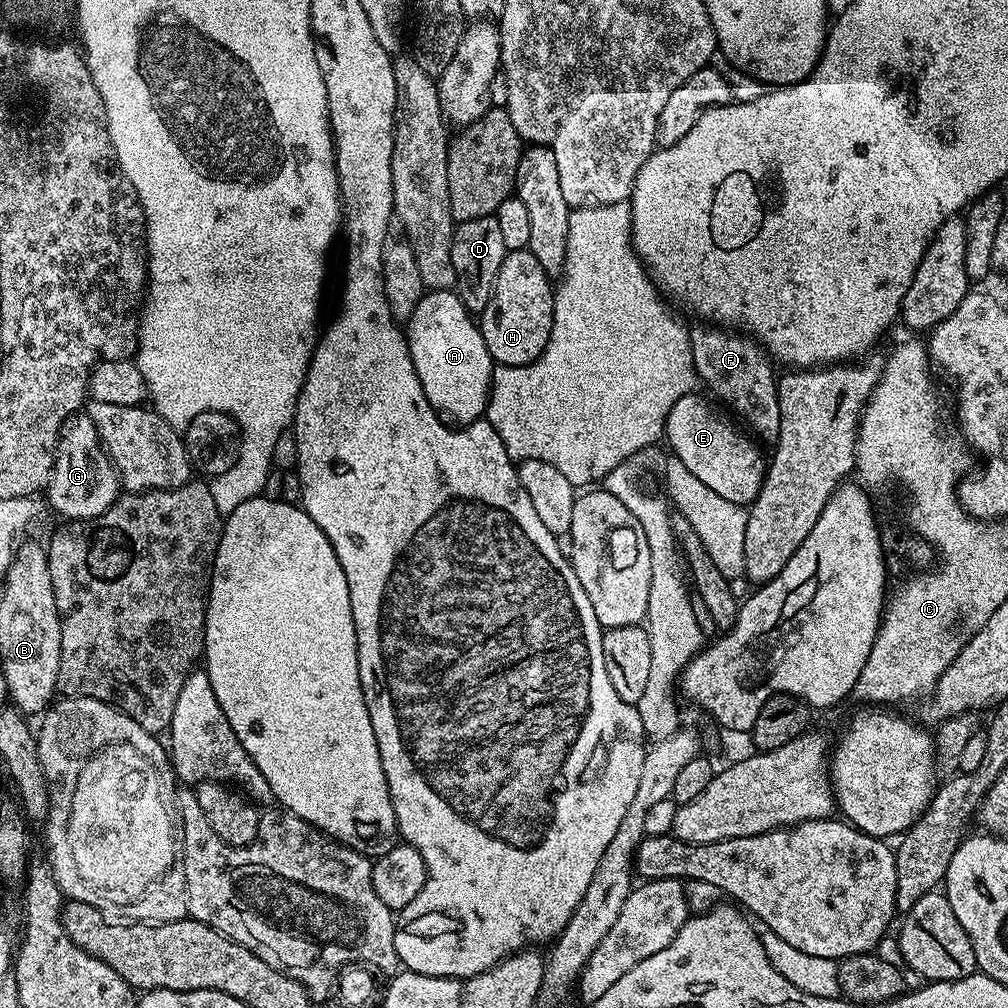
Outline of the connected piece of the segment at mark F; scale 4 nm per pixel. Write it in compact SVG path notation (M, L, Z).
M720 326L692 328L692 357L701 385L705 384L724 404L729 404L754 431L761 441L774 442L780 433L777 373L772 373L773 361L751 335Z

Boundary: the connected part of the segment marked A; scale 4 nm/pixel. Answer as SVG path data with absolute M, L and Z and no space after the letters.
M452 290L425 291L422 302L414 306L414 314L406 321L406 335L418 382L422 382L422 390L432 409L440 413L445 421L456 426L473 424L475 420L481 419L488 406L488 389L492 386L494 361L490 350L486 350L479 323L459 295Z

